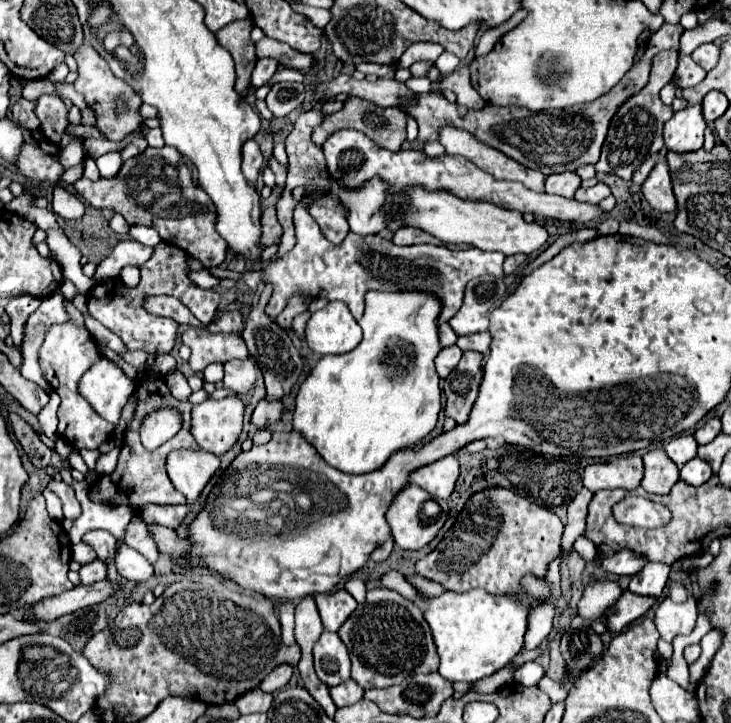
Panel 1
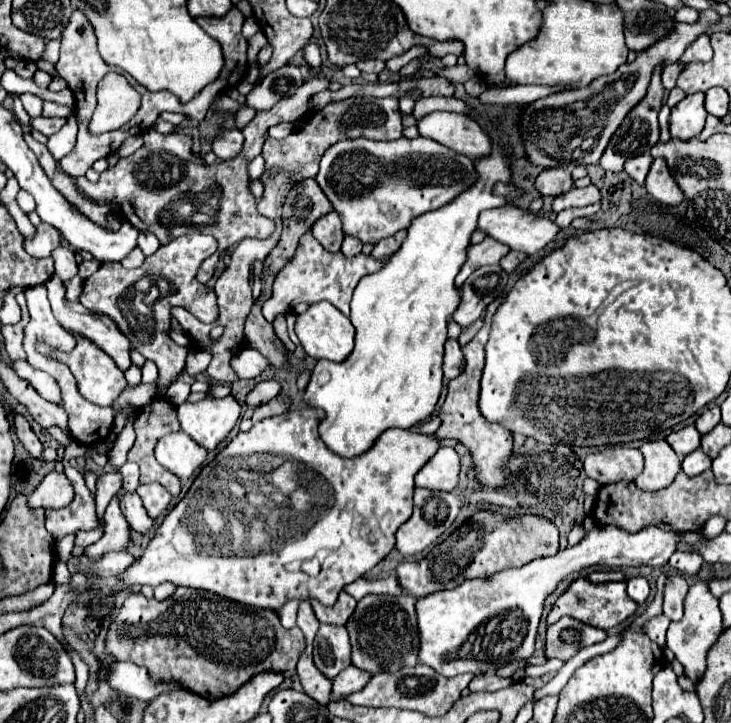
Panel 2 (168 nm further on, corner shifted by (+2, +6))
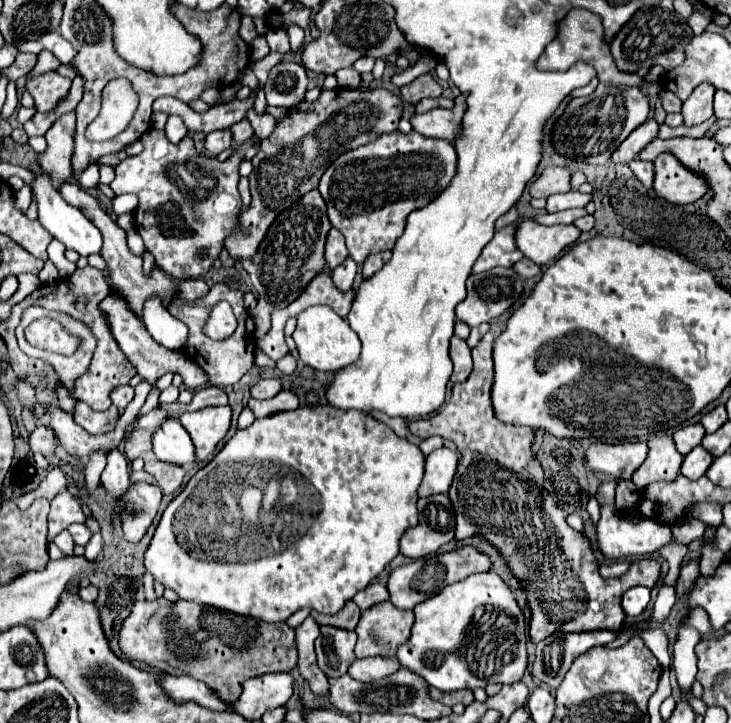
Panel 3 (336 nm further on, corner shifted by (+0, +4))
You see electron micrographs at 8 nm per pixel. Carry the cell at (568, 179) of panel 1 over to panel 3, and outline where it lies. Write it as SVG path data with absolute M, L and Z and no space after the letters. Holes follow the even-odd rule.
M546 167L540 177L530 185L532 197L548 199L554 193L568 193L570 191L570 171L562 167Z

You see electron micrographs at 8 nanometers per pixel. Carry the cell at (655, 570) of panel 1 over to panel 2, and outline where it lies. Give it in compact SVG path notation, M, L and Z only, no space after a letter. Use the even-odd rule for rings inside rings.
M632 577L632 579L628 579L628 597L632 601L636 601L636 603L642 605L646 601L648 593L650 593L650 585L648 585L648 581L644 577Z

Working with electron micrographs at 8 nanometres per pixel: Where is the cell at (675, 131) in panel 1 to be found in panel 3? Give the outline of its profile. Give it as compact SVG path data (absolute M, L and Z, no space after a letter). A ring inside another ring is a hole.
M702 83L700 87L696 87L696 91L684 101L682 105L682 117L684 117L684 125L692 127L692 125L700 125L706 119L710 119L712 113L712 97L714 97L714 87L710 83Z

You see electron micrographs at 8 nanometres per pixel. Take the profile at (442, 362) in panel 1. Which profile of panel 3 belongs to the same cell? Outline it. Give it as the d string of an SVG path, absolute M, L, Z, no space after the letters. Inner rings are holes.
M456 335L450 339L450 357L454 363L454 373L452 373L450 381L452 383L466 381L472 371L472 355L470 355L470 347L466 345L464 339L460 339Z

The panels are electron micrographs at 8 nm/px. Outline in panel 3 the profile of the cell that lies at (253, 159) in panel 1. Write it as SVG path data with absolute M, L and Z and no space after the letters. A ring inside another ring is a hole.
M220 129L220 131L212 131L212 133L206 135L206 151L214 157L218 153L230 149L232 143L234 141L232 141L232 131L230 129Z

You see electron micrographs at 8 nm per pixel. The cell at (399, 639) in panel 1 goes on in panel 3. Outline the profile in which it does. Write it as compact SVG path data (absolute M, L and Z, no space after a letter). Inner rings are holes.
M384 601L362 611L360 623L356 627L358 645L356 657L388 657L396 659L398 647L410 639L410 629L414 623L414 611L398 609L396 605Z

